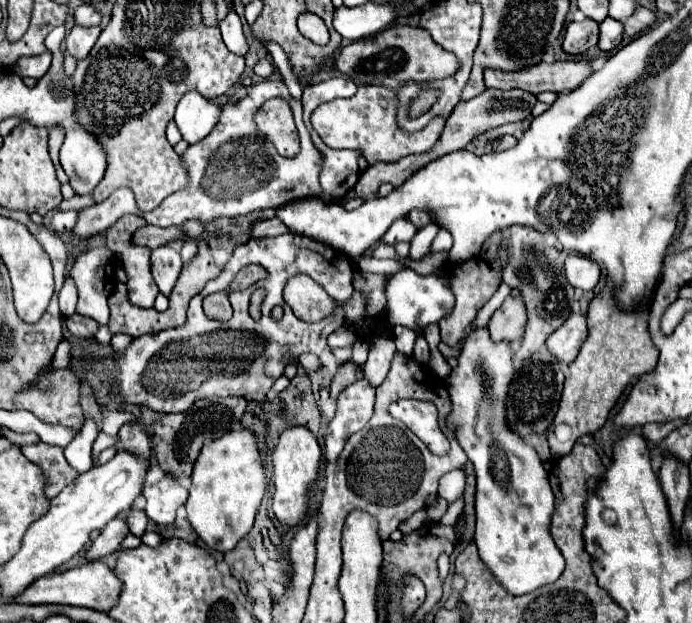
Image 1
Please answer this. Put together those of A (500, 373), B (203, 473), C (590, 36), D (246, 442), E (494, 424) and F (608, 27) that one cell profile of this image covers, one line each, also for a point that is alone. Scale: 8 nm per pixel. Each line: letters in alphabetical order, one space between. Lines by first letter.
A E
B D
C
F

